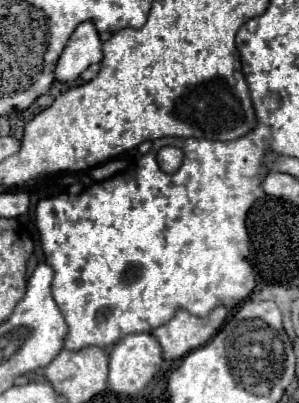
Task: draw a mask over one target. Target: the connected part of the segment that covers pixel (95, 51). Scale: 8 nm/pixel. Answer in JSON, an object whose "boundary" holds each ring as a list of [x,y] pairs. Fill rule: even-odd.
{"boundary":[[[82,22],[68,38],[58,64],[54,68],[54,82],[76,80],[90,64],[102,60],[102,42],[92,22]]]}

